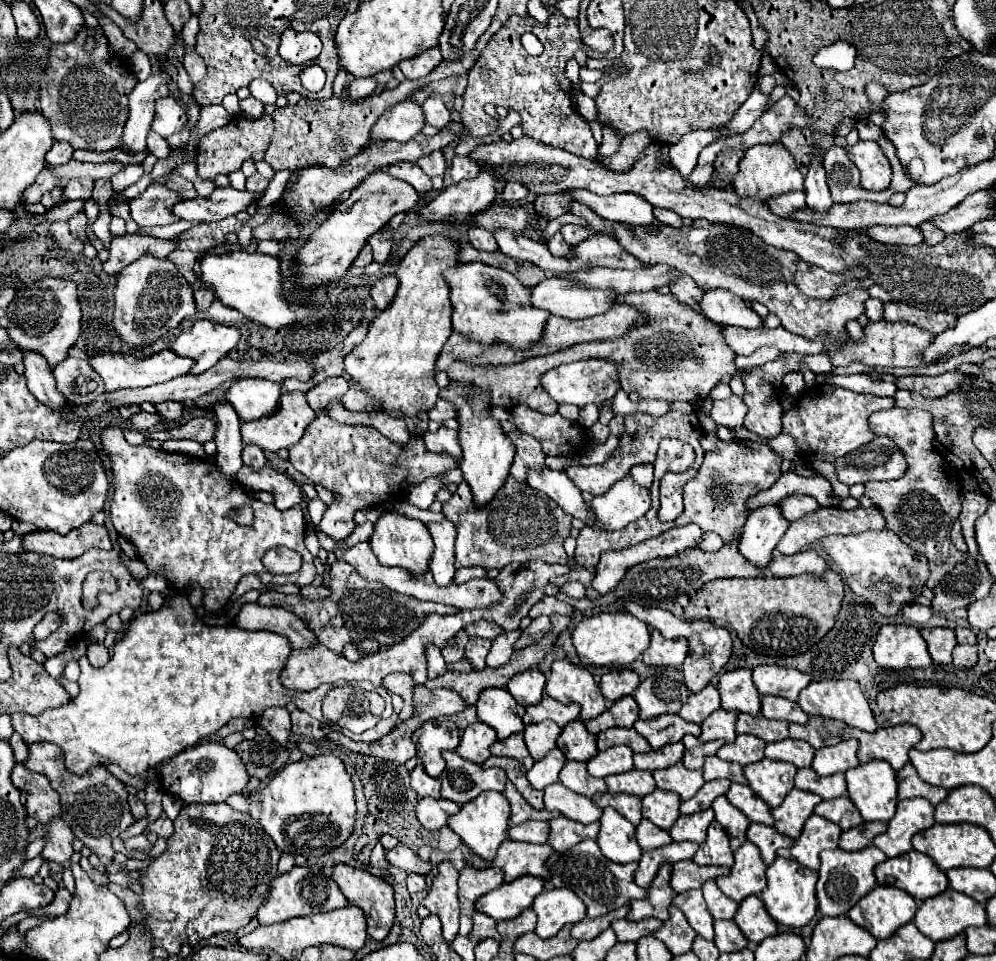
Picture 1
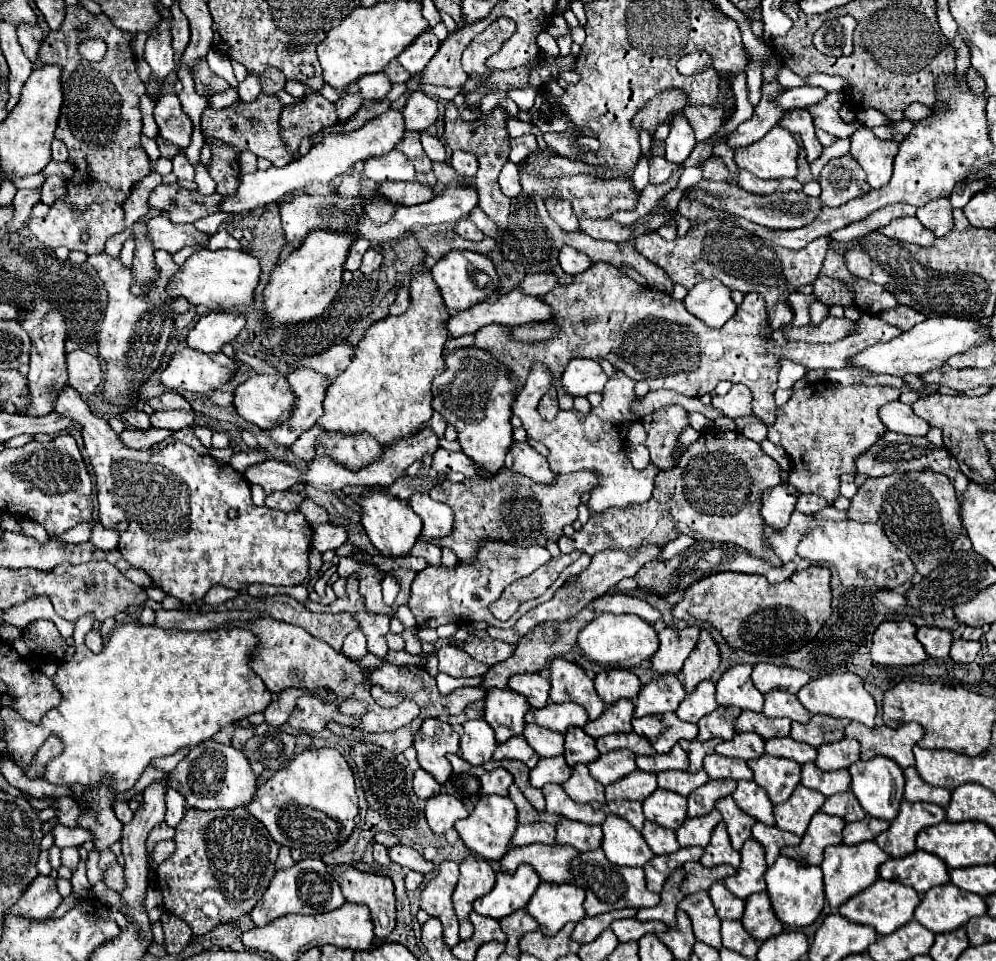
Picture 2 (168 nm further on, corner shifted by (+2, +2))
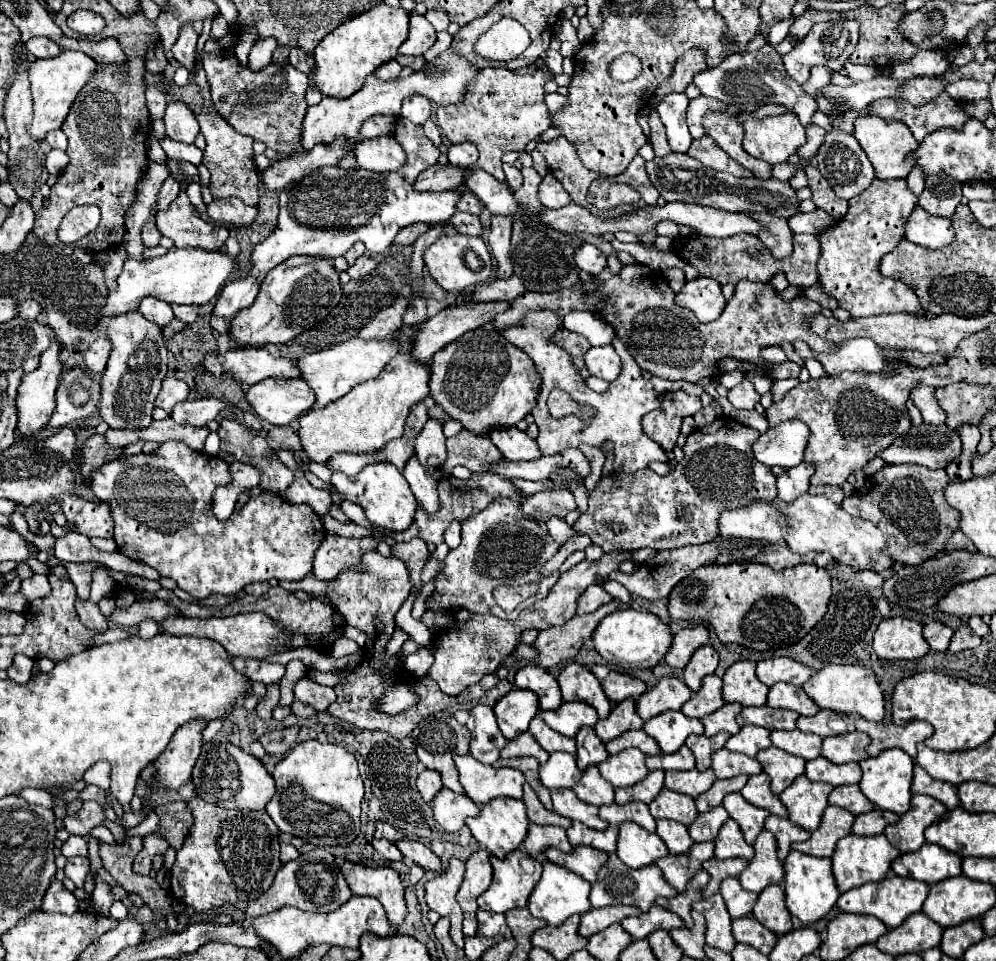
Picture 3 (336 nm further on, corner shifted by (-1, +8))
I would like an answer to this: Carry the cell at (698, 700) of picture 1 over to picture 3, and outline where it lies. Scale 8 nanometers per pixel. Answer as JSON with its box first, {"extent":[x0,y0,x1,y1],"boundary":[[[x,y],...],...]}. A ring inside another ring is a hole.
{"extent":[682,675,724,719],"boundary":[[[708,675],[708,677],[704,677],[700,691],[692,693],[692,697],[684,703],[682,713],[686,717],[702,719],[704,715],[714,713],[722,705],[724,705],[724,699],[722,699],[722,679],[716,677],[716,675]]]}

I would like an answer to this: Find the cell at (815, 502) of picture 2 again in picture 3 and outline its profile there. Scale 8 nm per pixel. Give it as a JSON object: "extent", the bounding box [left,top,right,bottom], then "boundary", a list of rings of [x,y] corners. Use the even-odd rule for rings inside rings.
{"extent":[808,485,844,503],"boundary":[[[820,485],[820,487],[810,487],[808,489],[812,495],[824,495],[824,497],[828,497],[830,501],[834,501],[834,503],[842,503],[842,499],[844,499],[844,491],[842,491],[842,487],[838,487],[838,485]]]}

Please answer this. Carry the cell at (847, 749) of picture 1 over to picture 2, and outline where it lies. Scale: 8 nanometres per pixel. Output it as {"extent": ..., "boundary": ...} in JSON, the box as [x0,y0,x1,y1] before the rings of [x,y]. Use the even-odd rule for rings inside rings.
{"extent":[815,737,859,771],"boundary":[[[845,737],[843,741],[821,745],[817,749],[815,765],[821,771],[837,771],[837,769],[847,769],[855,761],[859,761],[859,741]]]}

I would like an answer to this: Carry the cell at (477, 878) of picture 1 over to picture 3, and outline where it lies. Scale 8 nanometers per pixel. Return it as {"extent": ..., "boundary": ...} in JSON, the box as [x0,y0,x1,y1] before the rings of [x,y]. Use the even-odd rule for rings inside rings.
{"extent":[456,849,492,937],"boundary":[[[480,849],[466,861],[466,875],[464,875],[464,881],[456,895],[456,899],[464,911],[464,935],[466,937],[476,935],[476,931],[478,931],[476,899],[492,883],[492,865],[490,865],[488,857],[490,857],[490,853],[486,849]]]}

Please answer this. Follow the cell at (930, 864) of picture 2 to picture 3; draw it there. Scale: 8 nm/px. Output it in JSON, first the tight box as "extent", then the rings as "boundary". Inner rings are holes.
{"extent":[892,843,962,885],"boundary":[[[924,843],[916,853],[902,853],[892,863],[892,871],[900,877],[920,879],[932,885],[942,879],[962,875],[960,863],[962,863],[960,855],[938,845]]]}

